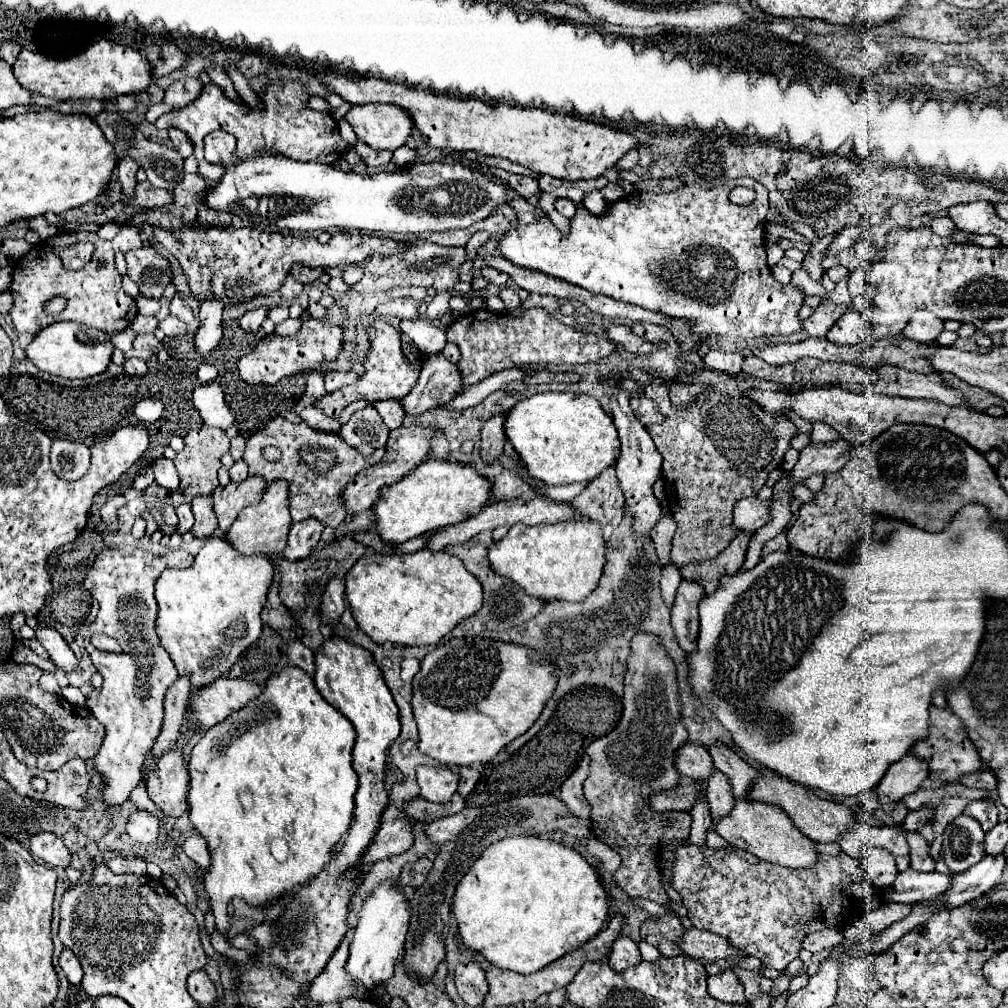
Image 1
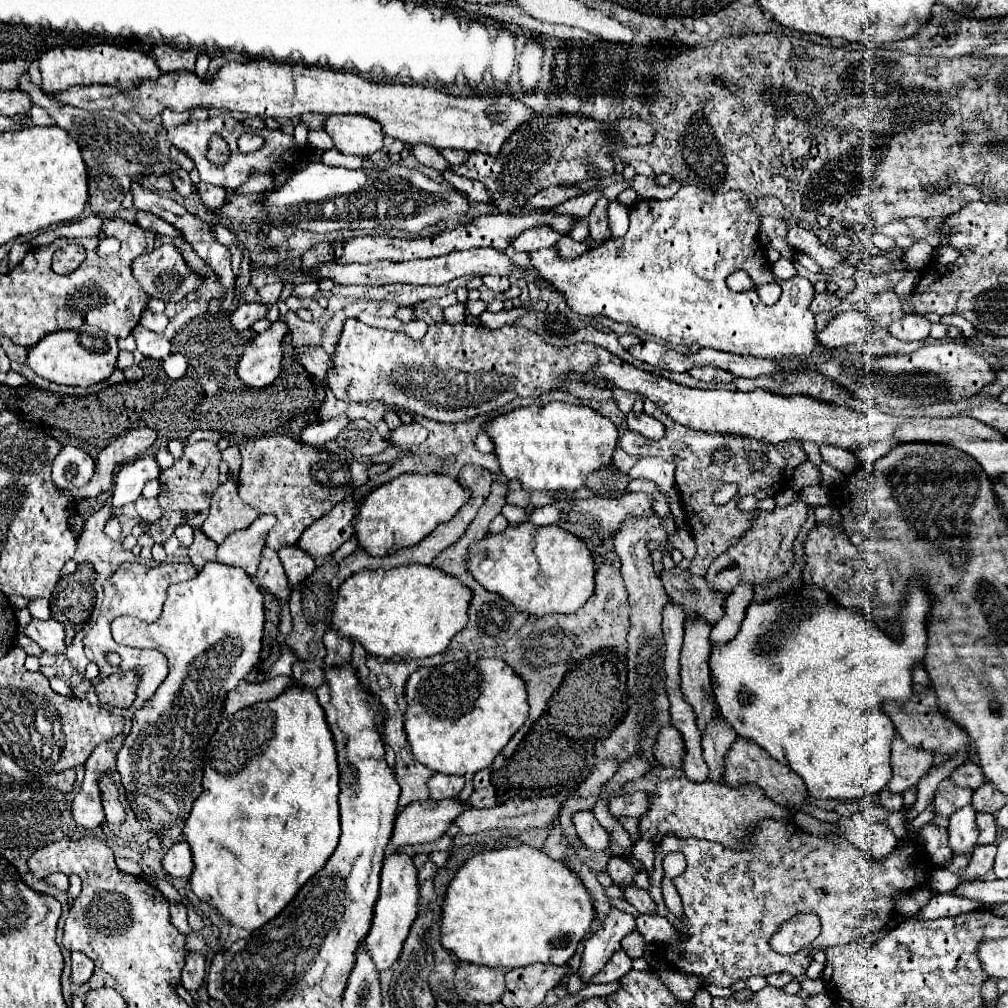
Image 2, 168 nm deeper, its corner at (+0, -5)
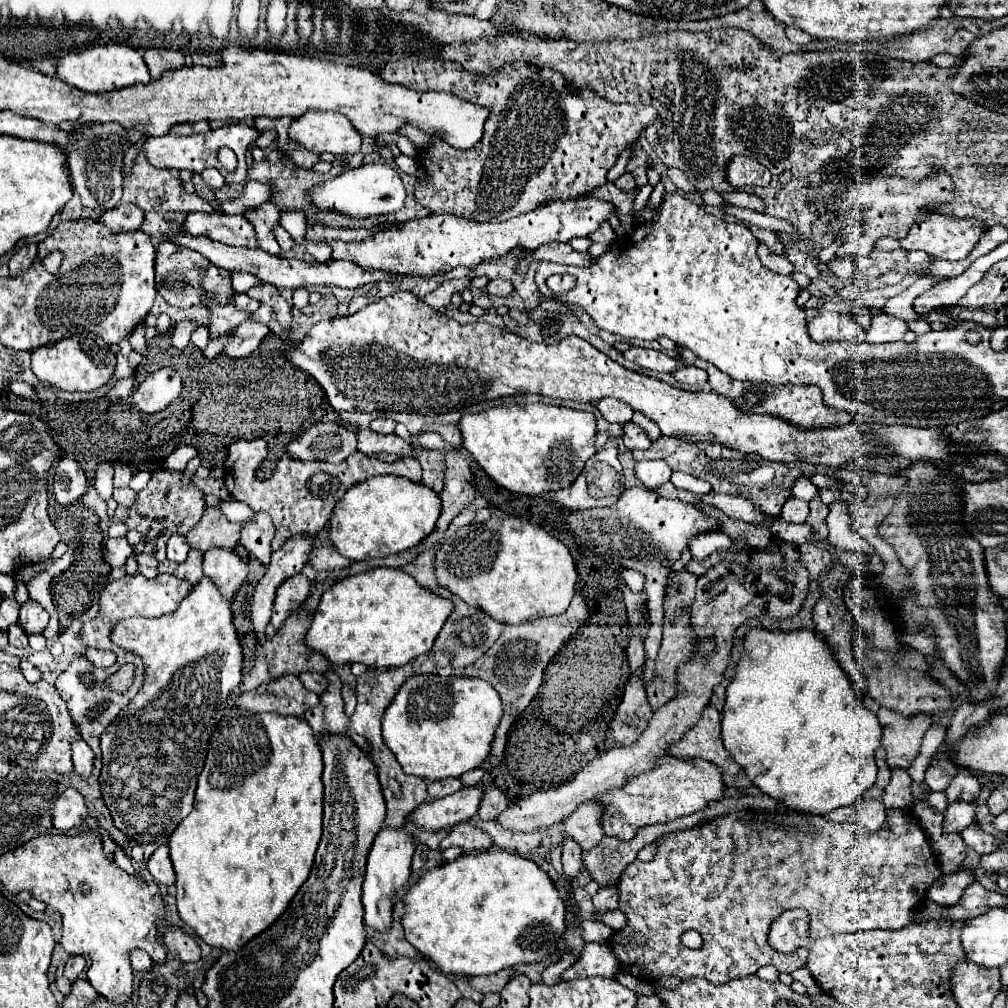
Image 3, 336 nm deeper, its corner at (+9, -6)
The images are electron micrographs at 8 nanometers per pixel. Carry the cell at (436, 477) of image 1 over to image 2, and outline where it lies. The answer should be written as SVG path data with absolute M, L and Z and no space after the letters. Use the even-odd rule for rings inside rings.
M405 473L389 483L383 483L367 493L361 511L355 517L355 535L359 545L371 555L393 555L399 549L411 547L431 535L439 525L451 521L457 511L469 501L471 489L463 487L457 479L441 473Z

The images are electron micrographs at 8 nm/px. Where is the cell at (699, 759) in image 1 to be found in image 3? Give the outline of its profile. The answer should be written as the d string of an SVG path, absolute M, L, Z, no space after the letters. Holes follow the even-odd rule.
M640 668L636 674L632 674L630 682L626 684L624 698L614 712L614 718L610 720L608 734L620 746L630 746L646 730L650 718L652 718L652 708L646 698L646 690L642 682L642 668Z

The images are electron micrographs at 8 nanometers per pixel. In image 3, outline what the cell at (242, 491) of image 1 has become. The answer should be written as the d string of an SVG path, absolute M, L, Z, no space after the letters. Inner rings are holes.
M206 496L206 502L210 506L202 514L202 520L196 524L196 528L186 534L186 544L200 552L210 550L212 546L234 550L240 540L242 524L234 524L220 514L218 510L220 500L216 496Z

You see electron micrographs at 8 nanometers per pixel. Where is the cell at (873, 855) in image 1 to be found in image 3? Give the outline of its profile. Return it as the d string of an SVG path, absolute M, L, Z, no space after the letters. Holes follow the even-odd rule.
M858 800L850 806L838 808L830 814L826 814L826 818L834 820L834 822L856 822L866 826L868 830L878 830L882 828L884 820L886 820L886 808L880 800Z

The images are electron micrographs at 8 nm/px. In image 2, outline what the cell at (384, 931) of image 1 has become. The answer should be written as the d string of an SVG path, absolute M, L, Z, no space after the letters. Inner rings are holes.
M389 851L381 869L381 889L377 903L373 907L371 929L359 947L359 951L371 957L379 973L389 969L399 959L403 941L407 939L407 933L419 911L417 901L419 901L419 883L417 883L417 871L413 867L413 859L403 851Z

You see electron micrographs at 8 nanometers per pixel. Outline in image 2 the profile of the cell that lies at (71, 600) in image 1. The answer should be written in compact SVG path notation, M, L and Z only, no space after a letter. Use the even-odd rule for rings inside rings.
M79 563L75 573L59 579L51 595L51 617L65 627L67 645L91 617L95 605L95 577L97 575L91 563Z

